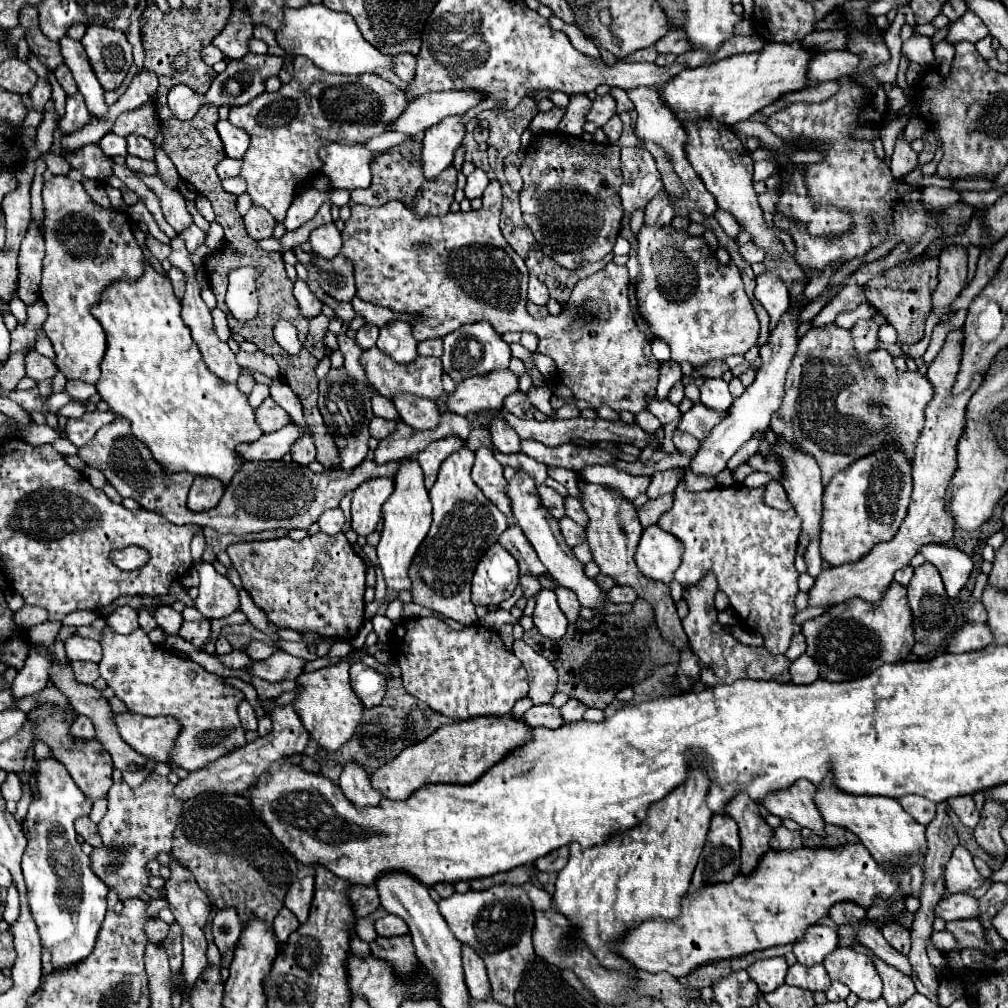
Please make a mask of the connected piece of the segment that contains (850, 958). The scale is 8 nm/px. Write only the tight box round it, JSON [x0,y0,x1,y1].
[824,949,882,999]

